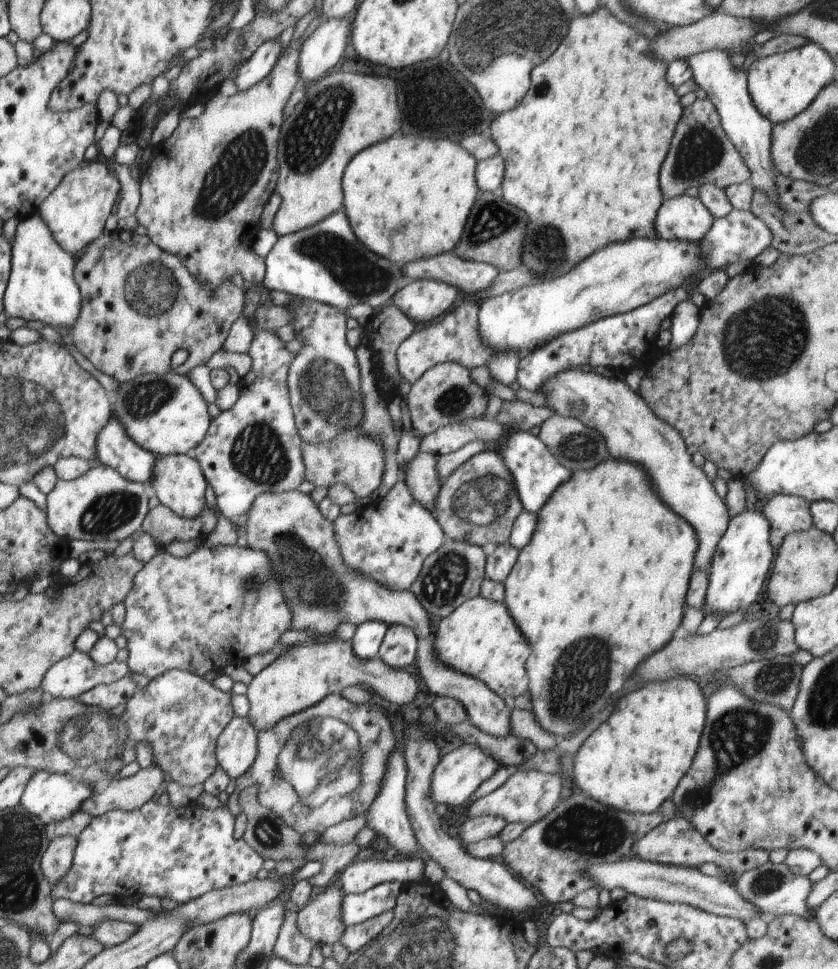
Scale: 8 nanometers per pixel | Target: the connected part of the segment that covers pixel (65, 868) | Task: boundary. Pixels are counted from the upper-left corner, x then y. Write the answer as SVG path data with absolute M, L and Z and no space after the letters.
M60 836L49 842L41 859L41 870L51 886L56 886L74 866L78 846L76 836Z

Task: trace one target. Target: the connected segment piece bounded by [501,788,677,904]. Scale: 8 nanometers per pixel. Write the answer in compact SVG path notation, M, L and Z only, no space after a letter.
M576 788L571 796L560 800L546 818L526 828L520 838L507 842L501 854L502 860L512 868L514 876L538 888L545 900L560 904L587 889L597 888L594 880L586 876L588 866L610 864L625 858L636 859L632 846L656 826L676 817L676 810L673 800L668 798L650 814L630 814L610 808Z

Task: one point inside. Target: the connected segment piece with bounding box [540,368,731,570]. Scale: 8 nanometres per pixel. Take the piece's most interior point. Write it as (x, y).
(631, 431)

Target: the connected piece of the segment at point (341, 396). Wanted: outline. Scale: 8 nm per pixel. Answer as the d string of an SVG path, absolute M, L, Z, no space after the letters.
M292 296L284 308L288 308L294 316L290 322L296 331L296 340L302 341L301 350L294 356L288 370L287 383L290 404L296 423L296 430L305 443L318 444L334 440L340 432L352 430L360 426L364 416L364 404L362 404L362 392L360 392L359 362L355 353L348 346L345 313L318 301L300 298L295 302L296 296Z

